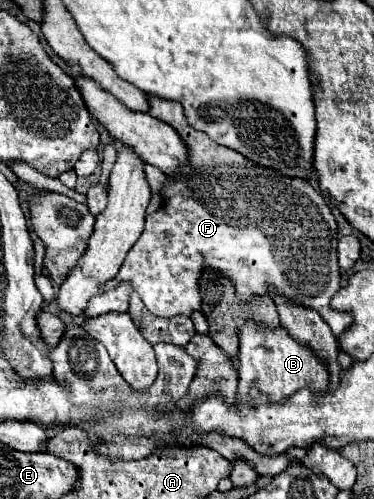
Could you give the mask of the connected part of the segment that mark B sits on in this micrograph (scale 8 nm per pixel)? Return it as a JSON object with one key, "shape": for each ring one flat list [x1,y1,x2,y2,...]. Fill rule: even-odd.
{"shape":[[245,320,239,330,239,398,247,398,247,390,251,384,257,384,263,392,269,394,271,400,283,402,301,386,309,386,315,392,323,392,329,386,329,372,325,362,317,358,313,348,297,342,289,336,285,328,269,328,259,326,255,320]]}

